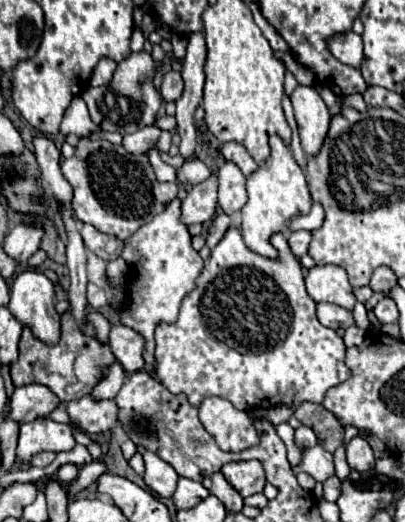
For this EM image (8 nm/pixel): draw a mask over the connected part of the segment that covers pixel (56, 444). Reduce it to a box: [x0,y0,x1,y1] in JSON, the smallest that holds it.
[18,418,76,462]

